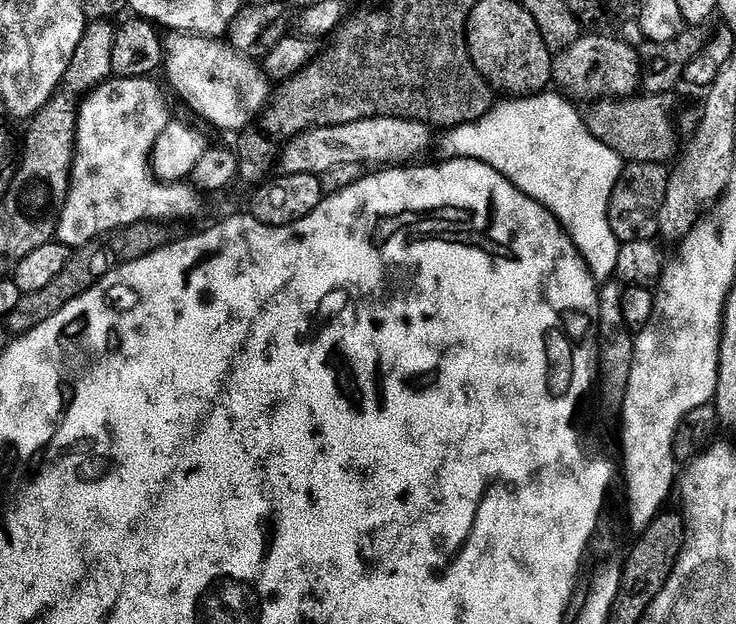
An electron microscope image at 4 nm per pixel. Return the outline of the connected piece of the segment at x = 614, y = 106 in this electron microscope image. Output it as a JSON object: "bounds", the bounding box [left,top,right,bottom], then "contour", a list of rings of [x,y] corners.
{"bounds":[587,94,676,165],"contour":[[[648,94],[645,100],[629,98],[604,102],[599,105],[600,112],[587,113],[588,129],[606,146],[619,151],[625,161],[631,163],[654,163],[667,165],[676,150],[676,120],[672,111],[676,108],[675,95]]]}

